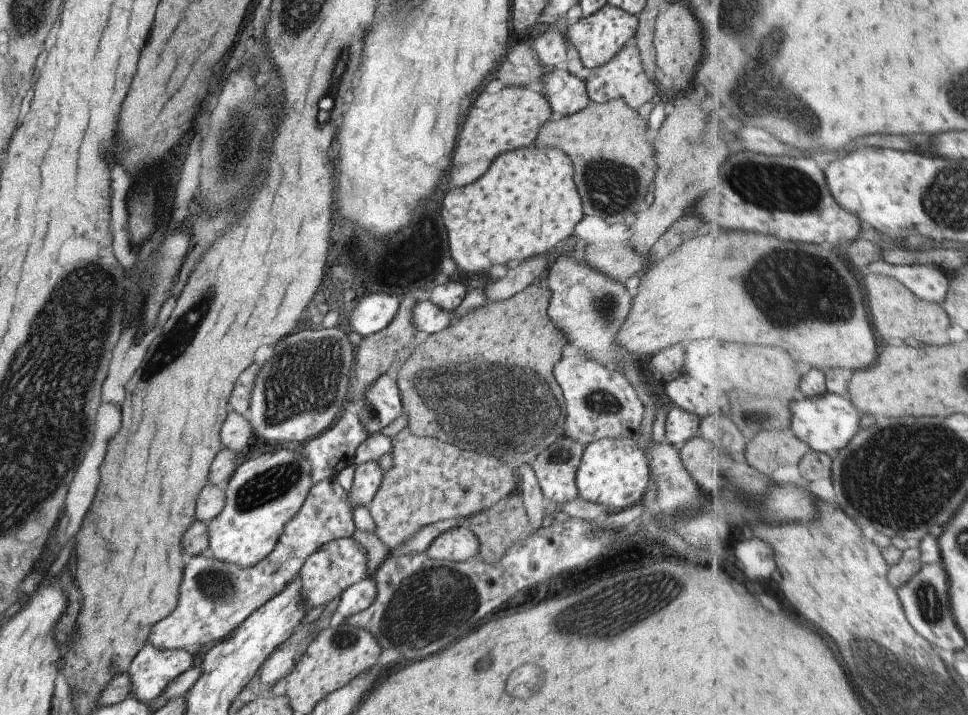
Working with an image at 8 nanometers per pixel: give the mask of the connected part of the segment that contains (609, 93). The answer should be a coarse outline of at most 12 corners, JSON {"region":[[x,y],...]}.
{"region":[[628,42],[589,71],[596,103],[621,99],[637,110],[655,95],[637,46]]}

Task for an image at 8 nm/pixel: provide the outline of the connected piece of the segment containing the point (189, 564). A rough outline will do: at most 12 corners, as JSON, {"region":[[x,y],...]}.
{"region":[[336,480],[312,485],[273,550],[247,568],[185,560],[153,648],[227,638],[305,558],[355,526]]}

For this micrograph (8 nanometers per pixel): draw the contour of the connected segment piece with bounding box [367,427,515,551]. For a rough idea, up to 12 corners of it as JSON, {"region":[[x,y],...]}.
{"region":[[415,436],[367,509],[391,551],[419,528],[511,495],[493,456]]}

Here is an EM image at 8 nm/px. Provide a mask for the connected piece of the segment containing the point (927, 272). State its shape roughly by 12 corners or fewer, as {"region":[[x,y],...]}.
{"region":[[879,261],[877,272],[897,278],[927,302],[946,301],[951,273],[921,264]]}

